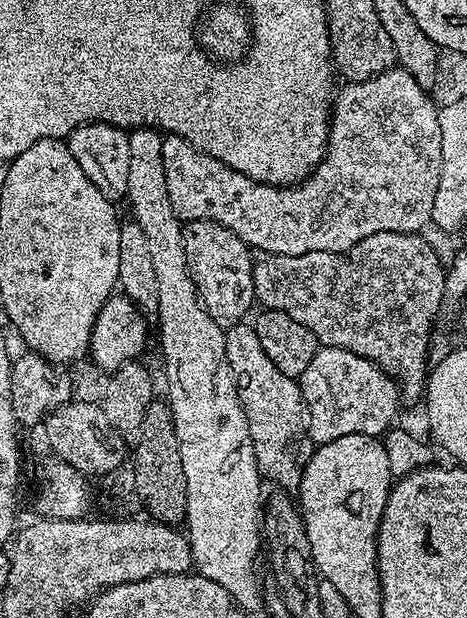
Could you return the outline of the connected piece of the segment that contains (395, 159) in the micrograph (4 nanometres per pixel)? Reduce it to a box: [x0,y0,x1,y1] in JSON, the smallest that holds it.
[164,67,442,257]

